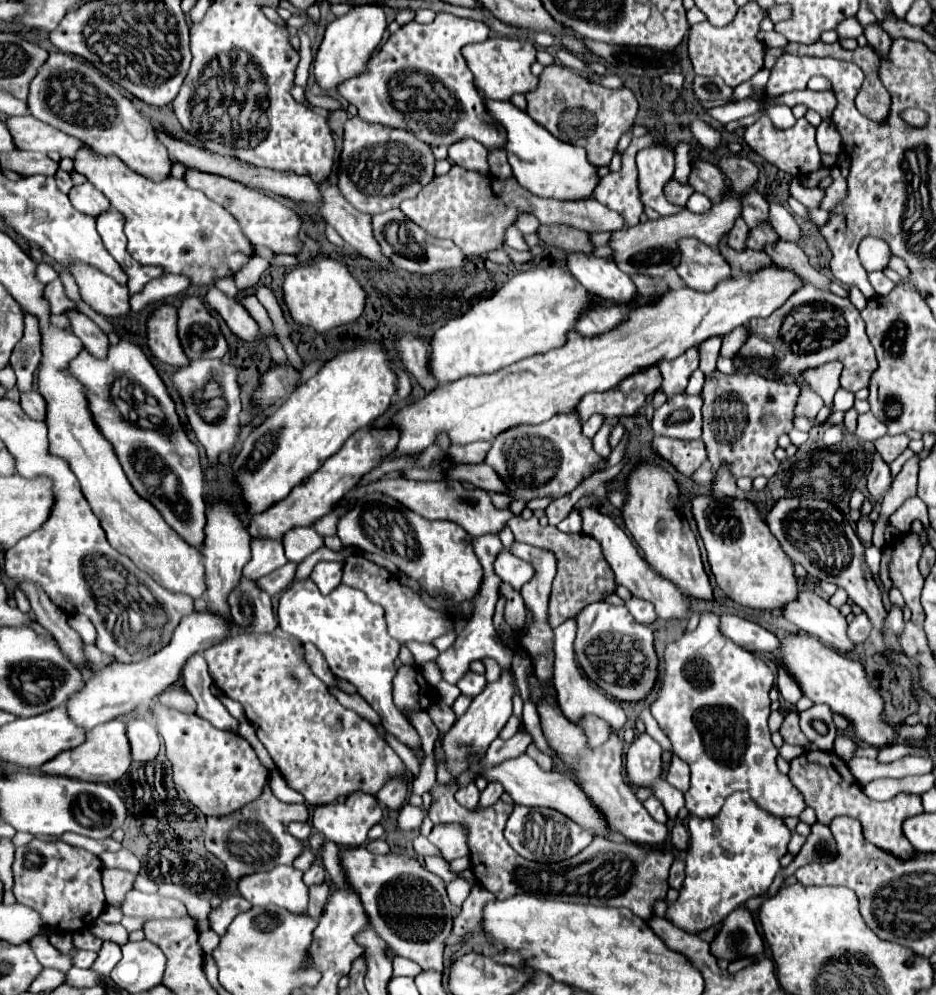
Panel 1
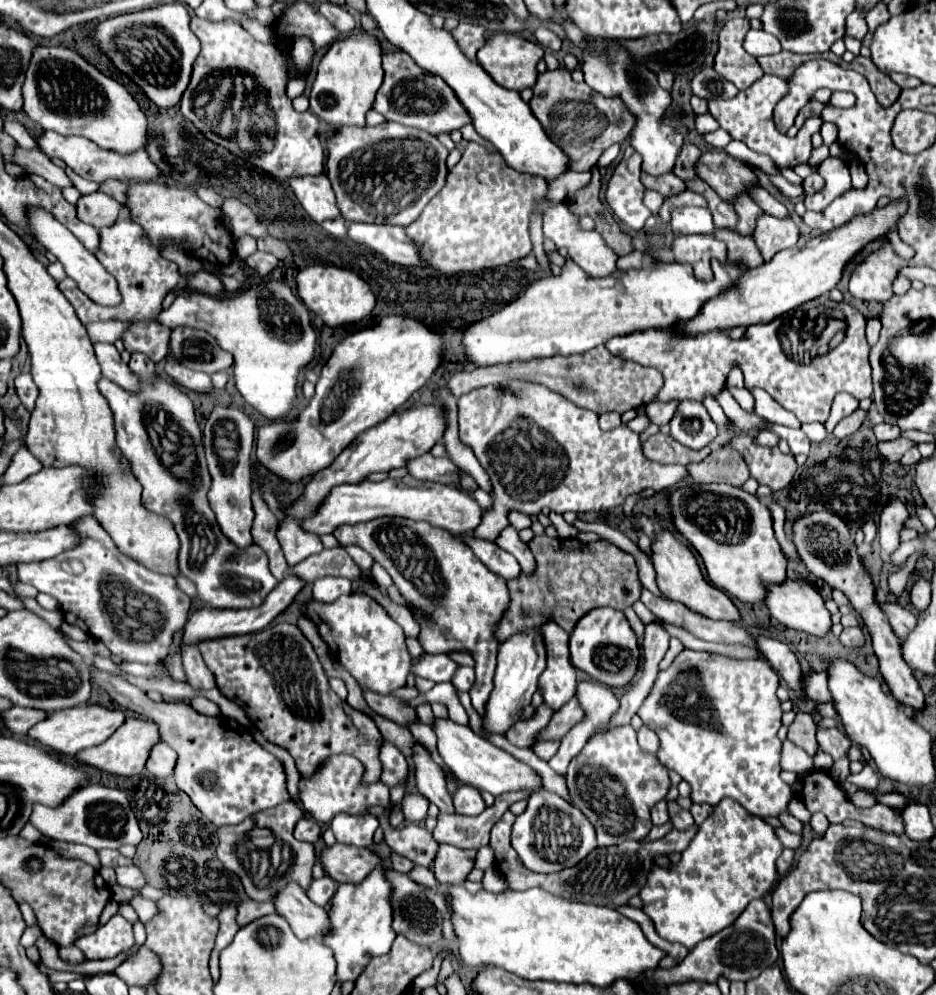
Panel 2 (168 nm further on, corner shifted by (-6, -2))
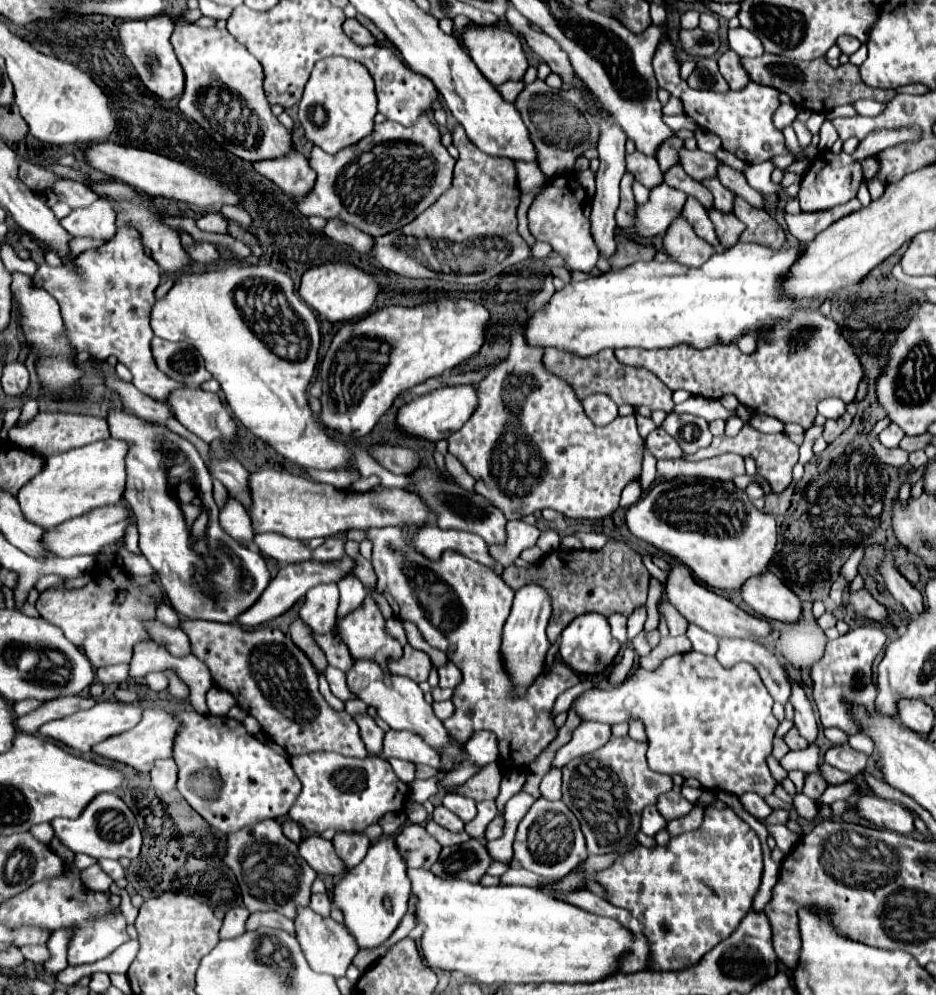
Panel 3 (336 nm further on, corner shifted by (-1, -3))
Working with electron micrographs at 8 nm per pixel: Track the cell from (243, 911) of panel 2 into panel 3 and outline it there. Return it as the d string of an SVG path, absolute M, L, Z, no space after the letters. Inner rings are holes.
M257 911L251 913L247 919L247 929L259 929L259 927L279 927L289 933L293 933L293 921L277 911Z

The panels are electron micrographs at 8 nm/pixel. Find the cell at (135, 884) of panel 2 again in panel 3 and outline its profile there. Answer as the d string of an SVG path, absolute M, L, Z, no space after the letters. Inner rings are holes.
M57 929L53 931L47 947L51 949L51 961L47 961L43 965L43 971L49 973L49 975L55 975L57 971L65 969L67 967L67 947L69 947L69 941L71 941L71 935L73 931L71 929Z

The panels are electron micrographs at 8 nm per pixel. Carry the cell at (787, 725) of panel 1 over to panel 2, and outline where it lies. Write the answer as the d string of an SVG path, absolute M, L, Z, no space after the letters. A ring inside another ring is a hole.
M806 712L796 714L796 720L790 724L788 730L788 740L792 740L810 756L814 756L814 752L818 750L818 742L816 742L816 724L810 714Z

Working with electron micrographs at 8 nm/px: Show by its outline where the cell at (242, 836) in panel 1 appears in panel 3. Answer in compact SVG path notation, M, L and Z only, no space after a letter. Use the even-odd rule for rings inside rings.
M263 819L251 827L229 833L223 863L235 873L243 903L251 913L275 909L285 917L293 919L299 905L309 905L311 883L317 873L309 869L303 857L299 857L297 843L289 841L283 835L281 823L277 819Z

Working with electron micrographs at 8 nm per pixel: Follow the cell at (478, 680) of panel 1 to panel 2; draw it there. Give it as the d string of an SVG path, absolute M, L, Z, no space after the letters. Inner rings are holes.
M460 666L456 670L456 676L452 676L452 684L462 690L462 692L468 692L474 684L474 668L466 668L466 666Z

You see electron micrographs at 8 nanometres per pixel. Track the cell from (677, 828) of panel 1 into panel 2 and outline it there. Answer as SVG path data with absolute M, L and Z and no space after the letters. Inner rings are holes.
M668 800L668 814L670 814L670 822L672 822L674 828L686 830L694 824L694 818L692 818L690 810L680 808L680 804L676 804L674 800Z

